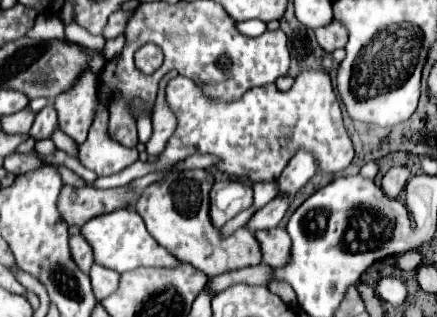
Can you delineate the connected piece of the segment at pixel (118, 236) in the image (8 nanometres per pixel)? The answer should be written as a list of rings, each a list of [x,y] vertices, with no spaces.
[[[118,210],[108,212],[106,216],[96,216],[82,226],[82,236],[94,248],[94,262],[104,264],[116,272],[136,270],[140,266],[156,266],[156,268],[178,268],[180,260],[172,256],[164,246],[160,246],[146,230],[144,220],[136,210]]]

